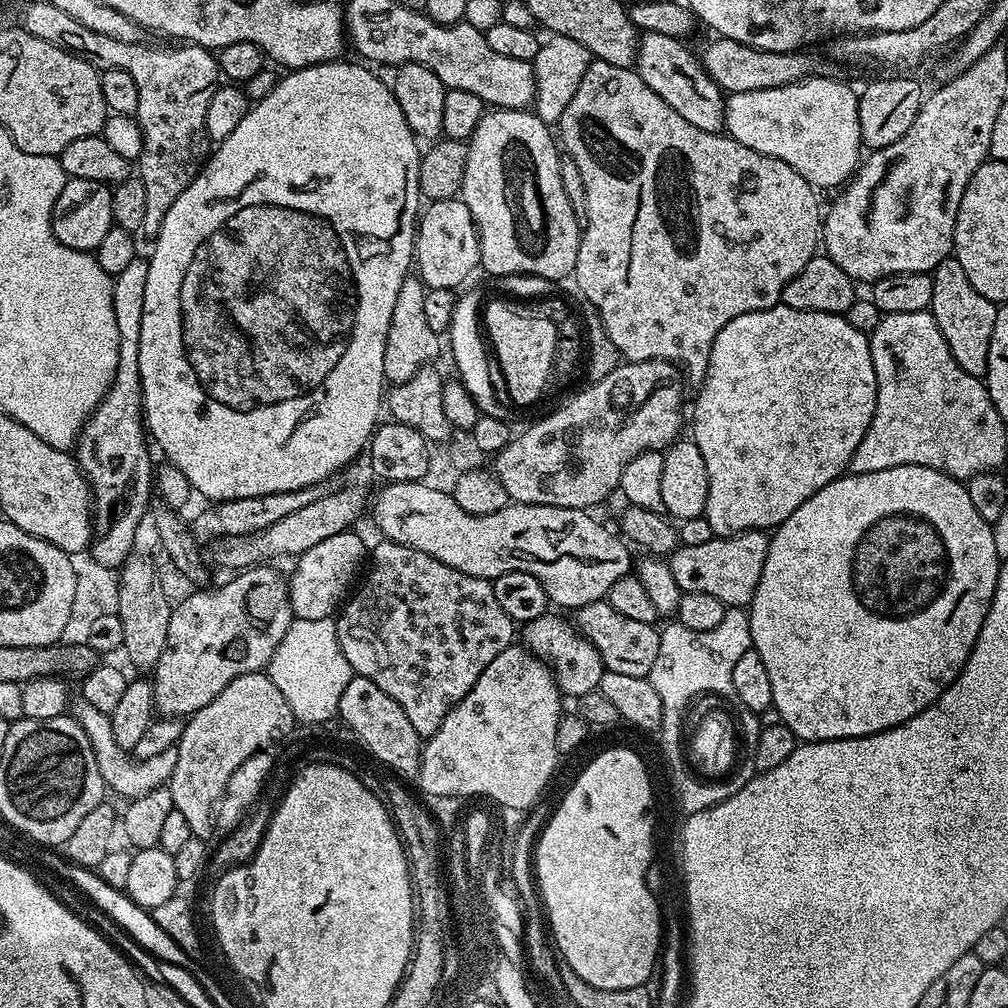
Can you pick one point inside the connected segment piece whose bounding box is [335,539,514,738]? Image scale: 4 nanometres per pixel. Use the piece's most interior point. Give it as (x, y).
(422, 631)

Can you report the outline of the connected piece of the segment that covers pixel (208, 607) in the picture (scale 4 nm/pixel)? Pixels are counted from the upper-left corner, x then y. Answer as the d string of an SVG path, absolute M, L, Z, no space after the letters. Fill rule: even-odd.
M272 566L241 571L221 588L196 590L172 609L166 647L151 673L156 712L164 718L187 718L214 702L234 678L267 669L270 658L294 619L288 597L288 581ZM260 588L264 600L272 600L272 620L255 620L248 613L248 595Z

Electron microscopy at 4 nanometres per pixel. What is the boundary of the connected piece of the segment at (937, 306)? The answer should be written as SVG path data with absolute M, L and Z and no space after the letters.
M954 258L942 261L932 269L930 275L934 282L934 298L930 311L934 322L938 322L938 330L942 330L942 338L946 338L946 346L950 346L950 354L954 354L954 362L958 362L958 366L962 366L966 374L987 377L997 301L978 294L978 290L970 286L966 270L962 270L962 266Z

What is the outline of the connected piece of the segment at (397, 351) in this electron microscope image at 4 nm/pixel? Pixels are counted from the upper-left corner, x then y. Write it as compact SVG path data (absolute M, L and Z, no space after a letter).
M410 274L402 282L402 290L398 290L398 298L394 302L394 314L390 314L390 330L386 334L386 350L382 358L384 367L384 379L389 385L395 386L414 378L420 368L427 368L433 363L432 360L440 352L441 337L434 330L430 330L430 325L426 319L425 303L428 289L424 286L424 281L419 275Z

